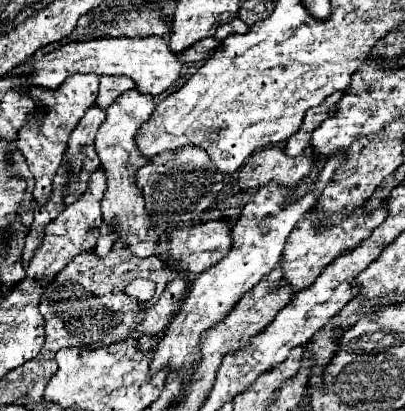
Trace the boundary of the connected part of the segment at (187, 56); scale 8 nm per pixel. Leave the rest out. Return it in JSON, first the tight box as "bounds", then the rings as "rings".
{"bounds":[178,38,218,62],"rings":[[[204,38],[204,40],[198,40],[198,44],[190,46],[188,50],[180,52],[178,56],[182,58],[182,62],[198,62],[198,60],[204,60],[212,50],[218,48],[218,42],[214,38]]]}

